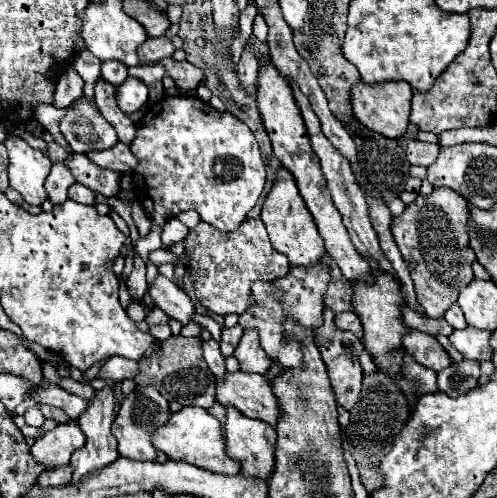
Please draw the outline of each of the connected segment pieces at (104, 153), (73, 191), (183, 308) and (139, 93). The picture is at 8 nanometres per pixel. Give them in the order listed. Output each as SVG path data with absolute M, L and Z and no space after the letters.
M118 142L110 150L100 150L100 152L94 150L94 152L86 154L86 156L96 166L106 168L106 170L116 170L120 174L130 174L132 170L136 170L136 158L130 152L130 146L122 144L122 142Z
M72 184L70 190L68 190L68 198L74 200L74 202L80 202L80 204L94 204L94 192L80 186L80 184Z
M158 274L154 278L154 282L148 286L148 294L150 294L152 302L160 310L164 310L170 318L180 320L182 324L190 322L190 316L194 314L194 306L190 302L190 298L184 294L184 290L178 288L172 280Z
M128 76L118 88L116 88L116 102L118 108L124 114L132 114L140 110L148 102L148 86L132 76Z

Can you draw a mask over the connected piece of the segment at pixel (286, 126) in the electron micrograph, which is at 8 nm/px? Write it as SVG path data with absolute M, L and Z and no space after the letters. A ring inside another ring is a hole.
M264 58L260 60L260 70L258 70L258 94L256 94L256 104L258 104L258 112L260 112L260 118L264 122L264 128L270 136L270 142L272 142L272 150L274 150L274 156L282 162L282 166L286 170L292 172L292 176L296 178L298 182L298 190L300 190L300 196L304 198L310 214L314 216L314 222L318 226L318 232L320 236L324 238L324 244L326 244L326 252L336 260L338 268L342 270L344 278L350 280L350 282L372 282L372 270L370 270L370 264L368 260L360 258L360 254L356 254L356 248L352 246L350 238L348 238L348 230L346 226L342 224L342 214L336 210L336 206L332 204L332 198L330 198L330 192L326 188L326 178L320 170L320 162L318 162L318 156L314 154L314 150L310 148L310 138L306 134L306 128L304 128L304 120L302 120L302 114L300 114L300 108L296 106L296 100L294 100L294 94L292 94L292 88L290 84L286 82L286 78L276 70L276 66Z

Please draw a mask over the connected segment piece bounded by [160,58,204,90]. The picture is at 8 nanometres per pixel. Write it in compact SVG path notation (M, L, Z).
M164 58L160 64L164 66L166 74L170 74L176 80L176 86L184 90L194 90L200 84L200 80L204 78L204 72L186 60L176 62L174 58Z

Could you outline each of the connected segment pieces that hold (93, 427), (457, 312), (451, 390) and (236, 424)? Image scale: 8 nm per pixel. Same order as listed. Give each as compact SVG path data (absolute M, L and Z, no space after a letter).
M104 386L102 390L96 392L96 396L92 400L88 400L88 408L76 420L76 424L80 426L80 430L86 436L86 444L72 454L72 460L70 460L70 464L74 466L72 482L78 482L80 478L84 478L92 470L98 470L98 468L112 464L120 456L118 450L116 450L116 438L110 432L112 420L114 420L114 392L112 392L110 386Z
M452 304L452 308L448 308L448 312L444 314L444 318L446 318L446 322L448 322L452 328L466 328L466 326L468 326L458 304Z
M462 360L458 364L452 364L438 372L438 388L440 392L456 398L466 394L468 390L478 386L478 376L480 376L480 362L472 360Z
M226 408L226 444L228 456L242 466L244 476L268 480L274 472L274 426L244 418L238 410Z

